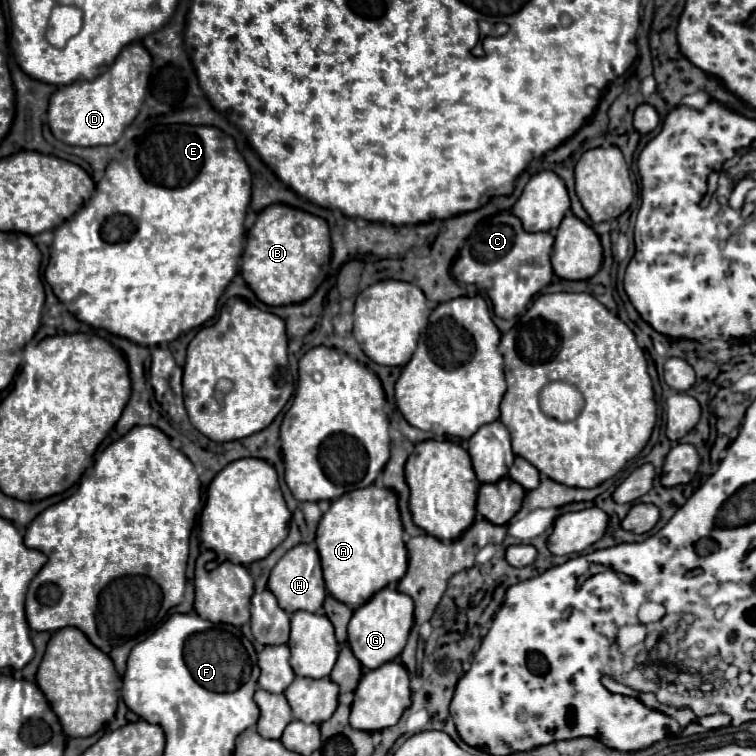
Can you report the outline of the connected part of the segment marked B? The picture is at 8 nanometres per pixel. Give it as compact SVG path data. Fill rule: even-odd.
M277 203L265 207L257 215L255 225L249 229L247 245L241 257L241 275L247 281L247 285L253 289L253 293L259 297L259 301L263 301L265 305L273 305L273 307L293 305L309 299L315 293L315 289L327 277L329 259L331 259L331 239L329 239L327 221L307 211L295 209L291 205Z

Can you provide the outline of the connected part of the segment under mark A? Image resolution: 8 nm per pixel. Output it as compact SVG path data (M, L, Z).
M369 485L331 501L329 511L319 521L315 543L321 555L327 591L353 607L367 603L375 591L393 587L407 571L403 523L393 489Z

